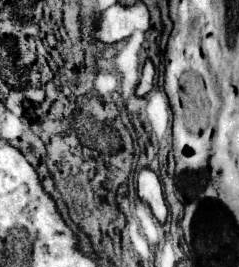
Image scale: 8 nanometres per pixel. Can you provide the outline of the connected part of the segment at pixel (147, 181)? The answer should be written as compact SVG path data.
M144 167L138 175L138 197L150 205L154 217L160 223L166 223L170 209L164 197L164 187L162 187L160 177L150 167Z

